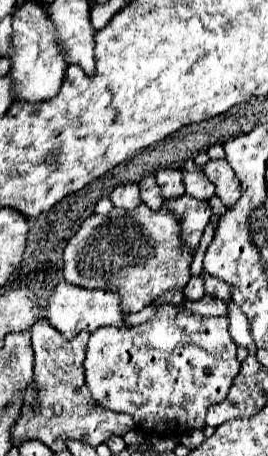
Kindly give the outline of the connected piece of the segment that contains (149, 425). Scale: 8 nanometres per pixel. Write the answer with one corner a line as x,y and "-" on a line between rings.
172,303
160,305
156,315
152,315
142,325
100,327
90,335
84,359
86,387
98,405
104,405
106,409
116,413
132,415
134,421
146,431
176,431
176,435
194,429
204,429
204,417
208,407
222,403
226,399
232,379
238,375
238,371
240,361
236,359
236,343
228,333
228,319
200,317

